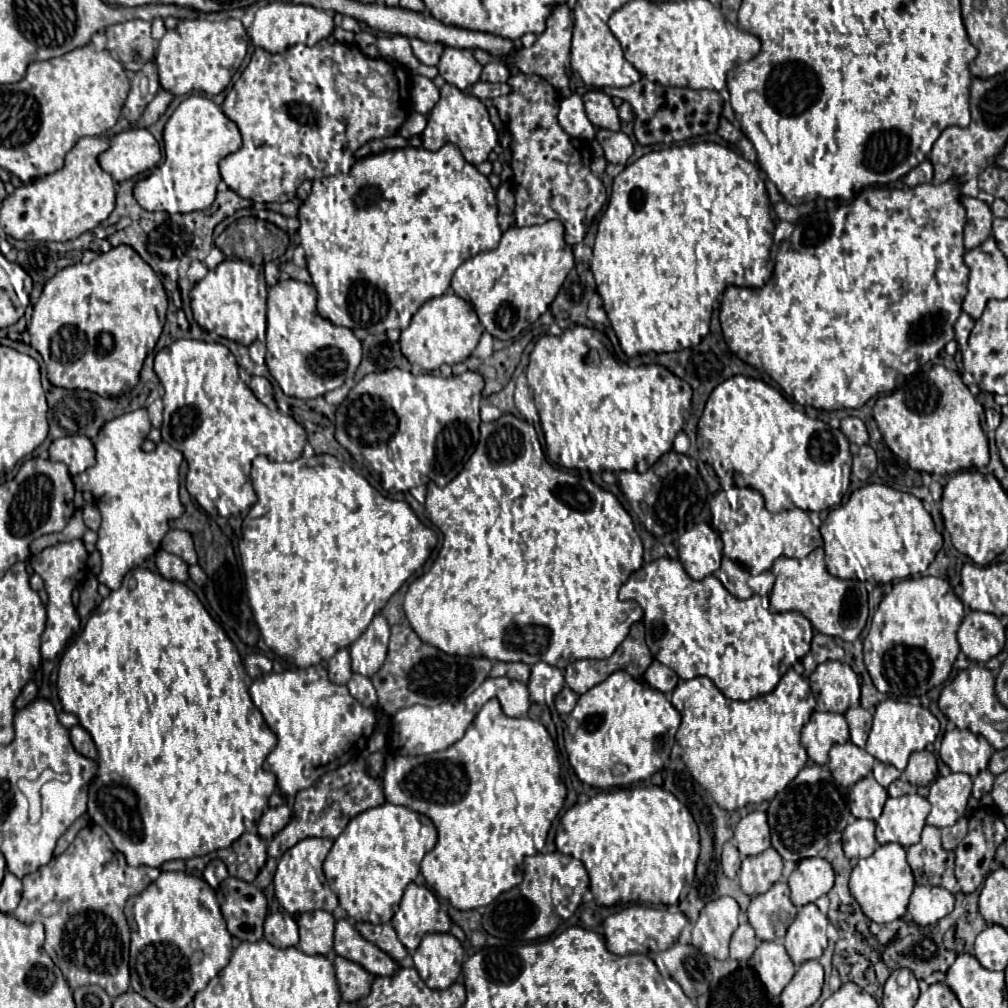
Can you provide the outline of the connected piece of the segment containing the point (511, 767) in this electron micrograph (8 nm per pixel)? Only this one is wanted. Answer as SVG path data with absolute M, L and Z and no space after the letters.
M490 699L488 703L484 703L484 707L476 715L476 719L470 723L470 727L466 729L464 737L460 741L456 741L452 747L448 747L446 751L438 751L438 753L430 753L430 755L414 755L414 757L402 757L402 755L388 757L386 759L386 769L384 769L384 795L386 795L386 799L390 803L410 807L412 811L422 813L422 815L432 819L432 823L438 829L438 843L436 843L436 847L432 851L428 851L424 855L422 865L420 865L420 873L424 875L426 883L440 897L444 897L444 899L448 899L452 903L452 907L468 911L468 909L478 909L482 905L490 905L500 893L516 887L522 881L522 875L524 875L522 873L522 861L524 861L526 855L536 855L544 847L548 829L550 829L552 821L556 819L558 811L564 805L566 787L564 787L564 783L560 779L560 765L558 765L558 757L556 757L556 747L554 747L554 741L548 735L546 727L542 723L538 723L538 721L532 721L530 717L518 717L518 719L516 717L508 717L508 715L504 715L500 703L496 699Z

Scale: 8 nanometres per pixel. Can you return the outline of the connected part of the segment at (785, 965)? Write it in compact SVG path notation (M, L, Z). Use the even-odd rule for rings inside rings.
M762 941L758 945L758 951L754 951L754 969L764 983L770 997L778 997L782 993L782 987L790 983L794 977L794 963L786 955L786 949L780 941Z

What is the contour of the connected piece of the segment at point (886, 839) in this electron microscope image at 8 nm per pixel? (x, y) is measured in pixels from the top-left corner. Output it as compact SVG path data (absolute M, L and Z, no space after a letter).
M902 795L888 799L880 819L876 821L876 841L880 845L896 841L902 847L920 841L922 827L930 813L930 803L920 795Z

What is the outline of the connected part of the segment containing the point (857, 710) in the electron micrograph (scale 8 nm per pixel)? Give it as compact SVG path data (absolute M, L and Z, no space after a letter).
M850 707L844 715L850 725L850 741L858 747L864 747L872 727L872 713L864 707Z

